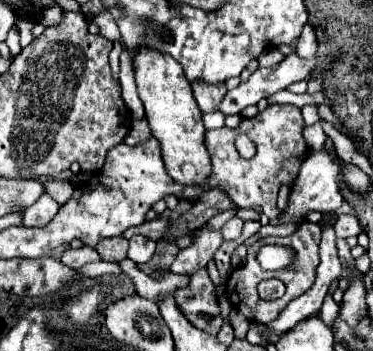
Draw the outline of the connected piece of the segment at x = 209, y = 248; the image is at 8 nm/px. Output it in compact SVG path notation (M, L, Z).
M199 230L193 234L193 244L185 250L179 250L175 262L171 264L171 272L175 274L195 274L203 270L207 262L213 258L215 250L221 246L223 236L219 230Z

